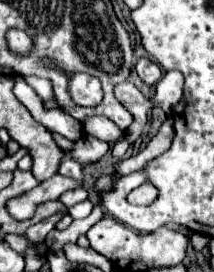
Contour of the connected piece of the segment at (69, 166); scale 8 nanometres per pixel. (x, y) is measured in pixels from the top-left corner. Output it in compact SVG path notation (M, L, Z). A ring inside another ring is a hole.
M64 156L64 158L62 158L58 172L60 172L60 174L64 174L64 176L78 180L78 182L83 185L82 168L80 168L80 166L78 166L78 164L76 164L76 162L70 158L70 156Z

